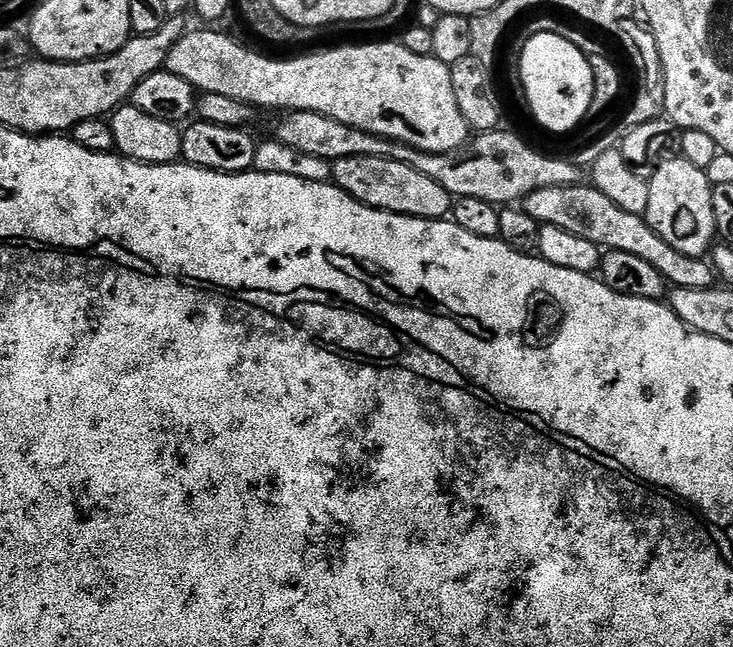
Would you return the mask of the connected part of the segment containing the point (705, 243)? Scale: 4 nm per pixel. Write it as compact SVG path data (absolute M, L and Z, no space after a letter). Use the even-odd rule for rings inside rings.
M683 158L663 160L648 180L650 202L646 202L643 218L645 222L662 238L662 242L678 250L678 254L698 256L709 255L717 239L714 202L712 201L712 183L706 178L703 168L690 166Z

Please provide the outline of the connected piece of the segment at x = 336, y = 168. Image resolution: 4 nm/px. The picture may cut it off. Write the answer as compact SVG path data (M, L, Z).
M359 156L342 158L332 164L332 180L337 188L350 194L358 202L383 212L393 212L399 216L416 216L419 220L442 220L451 213L454 197L438 182L418 174L414 166L394 162L390 158Z

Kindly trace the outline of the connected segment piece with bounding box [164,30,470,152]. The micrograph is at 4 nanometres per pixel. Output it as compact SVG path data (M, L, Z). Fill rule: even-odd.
M185 31L184 37L174 44L170 54L166 58L164 68L170 74L178 74L178 78L186 78L193 88L200 92L210 94L226 94L226 98L238 98L238 102L253 104L256 109L281 108L281 113L289 112L317 112L326 118L334 118L338 122L346 122L346 126L354 126L358 130L366 130L375 136L385 136L388 140L397 140L399 144L405 144L411 148L417 148L423 152L454 152L457 148L464 147L470 139L470 129L462 118L462 110L458 110L458 98L454 98L454 82L452 81L452 69L443 64L435 56L423 56L422 54L410 54L403 42L396 44L352 44L349 48L328 48L325 52L316 52L313 56L296 56L293 60L271 60L260 52L251 52L240 44L235 44L224 32L192 32Z

